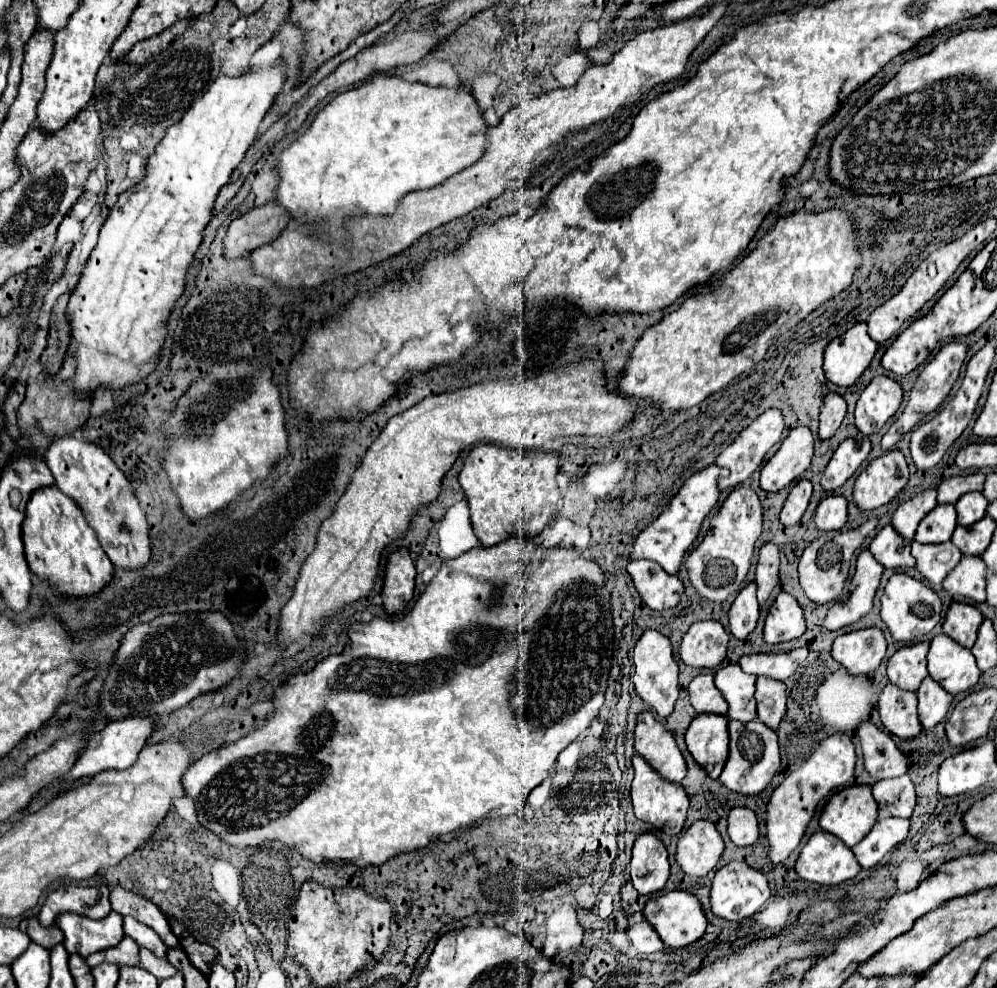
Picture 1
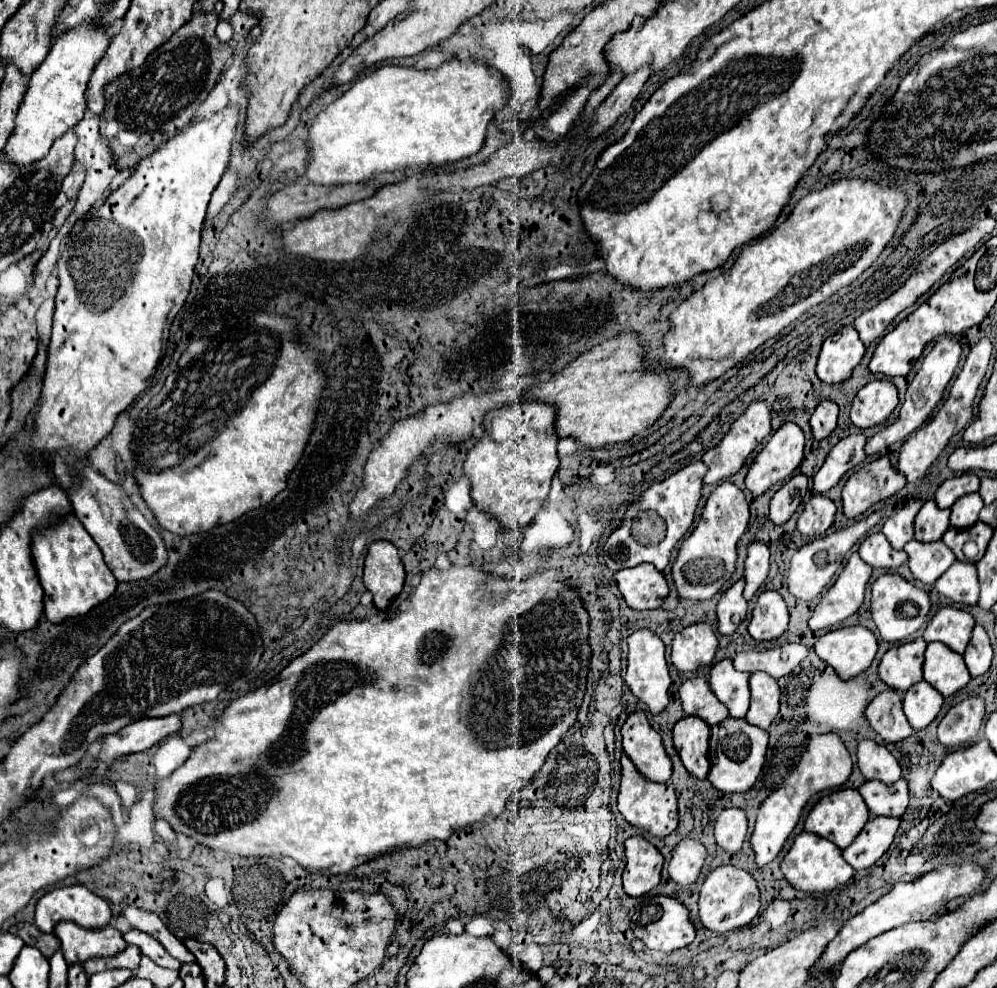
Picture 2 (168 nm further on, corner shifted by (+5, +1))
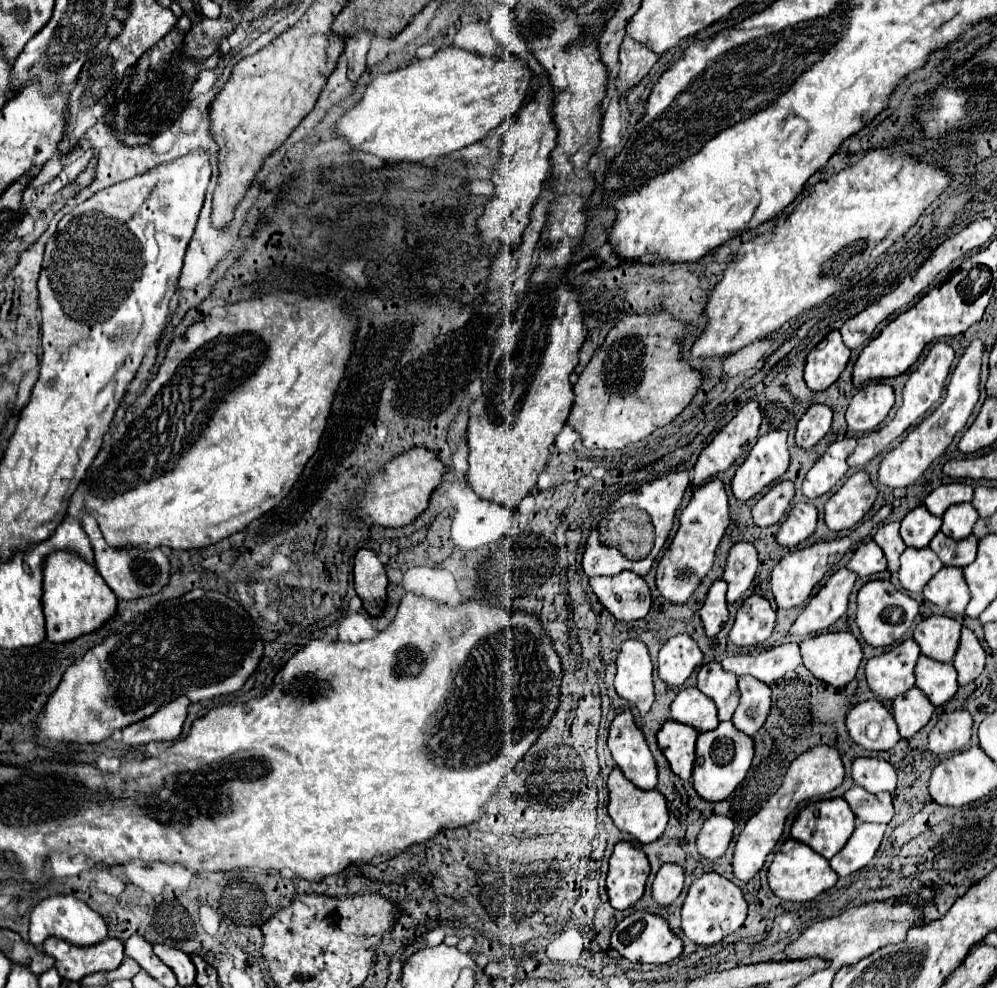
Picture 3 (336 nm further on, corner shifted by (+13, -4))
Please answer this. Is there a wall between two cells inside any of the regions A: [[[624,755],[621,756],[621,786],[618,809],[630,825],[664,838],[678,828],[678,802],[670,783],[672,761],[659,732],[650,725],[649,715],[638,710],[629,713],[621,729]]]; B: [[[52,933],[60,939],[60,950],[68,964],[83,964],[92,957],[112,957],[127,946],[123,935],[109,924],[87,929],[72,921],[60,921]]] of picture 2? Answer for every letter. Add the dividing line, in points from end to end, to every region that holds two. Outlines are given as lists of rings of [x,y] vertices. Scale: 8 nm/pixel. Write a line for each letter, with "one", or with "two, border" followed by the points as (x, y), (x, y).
A: two, border (624, 754), (650, 780), (669, 782)
B: one

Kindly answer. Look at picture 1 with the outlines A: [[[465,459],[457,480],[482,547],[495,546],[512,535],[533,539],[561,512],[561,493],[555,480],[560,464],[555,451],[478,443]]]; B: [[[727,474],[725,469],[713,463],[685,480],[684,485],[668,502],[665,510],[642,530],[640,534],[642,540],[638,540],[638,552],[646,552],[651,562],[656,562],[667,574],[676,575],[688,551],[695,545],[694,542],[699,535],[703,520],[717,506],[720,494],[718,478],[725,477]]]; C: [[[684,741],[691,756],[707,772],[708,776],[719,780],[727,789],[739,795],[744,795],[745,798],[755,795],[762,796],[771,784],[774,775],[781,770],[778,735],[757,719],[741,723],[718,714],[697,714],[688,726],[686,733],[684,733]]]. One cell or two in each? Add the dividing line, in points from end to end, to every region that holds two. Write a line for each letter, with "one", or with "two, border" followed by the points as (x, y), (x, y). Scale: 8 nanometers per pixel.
A: one
B: one
C: two, border (729, 719), (726, 725), (729, 737), (727, 757), (717, 779)

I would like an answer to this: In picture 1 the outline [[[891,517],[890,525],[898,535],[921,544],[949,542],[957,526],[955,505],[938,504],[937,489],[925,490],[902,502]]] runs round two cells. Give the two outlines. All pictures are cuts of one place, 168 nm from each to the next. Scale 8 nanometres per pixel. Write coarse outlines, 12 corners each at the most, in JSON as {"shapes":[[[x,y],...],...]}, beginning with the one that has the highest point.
{"shapes":[[[937,489],[897,506],[892,527],[914,541],[921,521],[937,506]],[[937,504],[919,524],[914,540],[949,542],[955,505]]]}

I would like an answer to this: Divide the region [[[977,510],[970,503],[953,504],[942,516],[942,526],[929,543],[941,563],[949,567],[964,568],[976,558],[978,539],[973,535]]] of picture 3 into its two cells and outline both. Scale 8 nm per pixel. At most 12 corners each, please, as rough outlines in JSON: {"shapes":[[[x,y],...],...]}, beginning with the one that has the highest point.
{"shapes":[[[953,504],[942,516],[940,532],[953,540],[972,534],[977,510]],[[939,531],[929,548],[945,566],[964,568],[975,560],[973,533],[955,541]]]}

